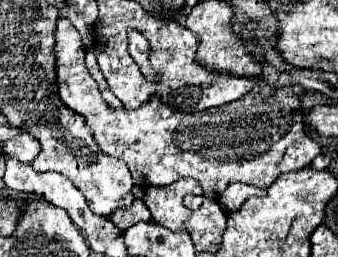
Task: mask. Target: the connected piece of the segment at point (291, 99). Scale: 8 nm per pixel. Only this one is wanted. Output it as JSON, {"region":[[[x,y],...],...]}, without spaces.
{"region":[[[64,19],[56,29],[56,67],[62,101],[86,117],[98,149],[124,161],[138,187],[166,187],[182,177],[194,177],[204,189],[204,199],[218,199],[234,181],[266,189],[280,173],[304,169],[320,153],[320,145],[304,131],[300,107],[304,89],[300,87],[284,87],[274,91],[274,97],[254,101],[250,113],[238,111],[236,105],[204,113],[176,113],[158,97],[136,111],[114,111],[102,99],[98,83],[84,65],[80,35]]]}

